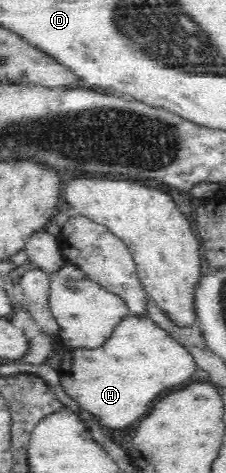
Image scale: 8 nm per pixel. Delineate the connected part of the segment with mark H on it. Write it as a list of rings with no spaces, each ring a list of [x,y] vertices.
[[[125,317],[99,348],[67,348],[58,366],[61,388],[76,402],[77,408],[89,412],[100,426],[127,428],[149,408],[153,398],[167,388],[185,382],[199,370],[191,354],[151,319]]]

